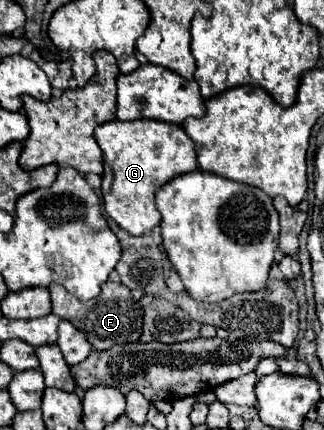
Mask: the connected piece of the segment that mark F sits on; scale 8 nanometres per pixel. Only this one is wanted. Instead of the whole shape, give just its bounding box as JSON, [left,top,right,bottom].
[49,280,143,350]

